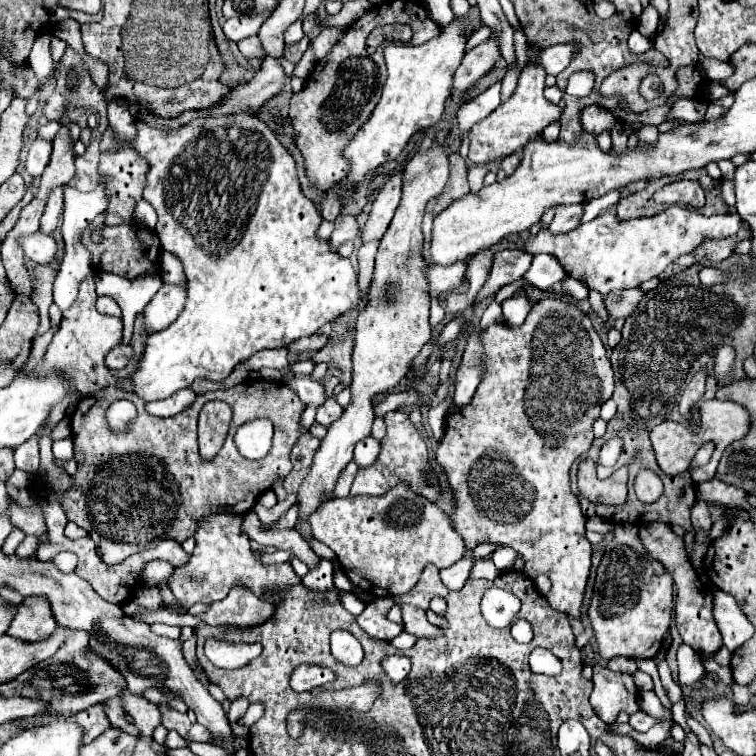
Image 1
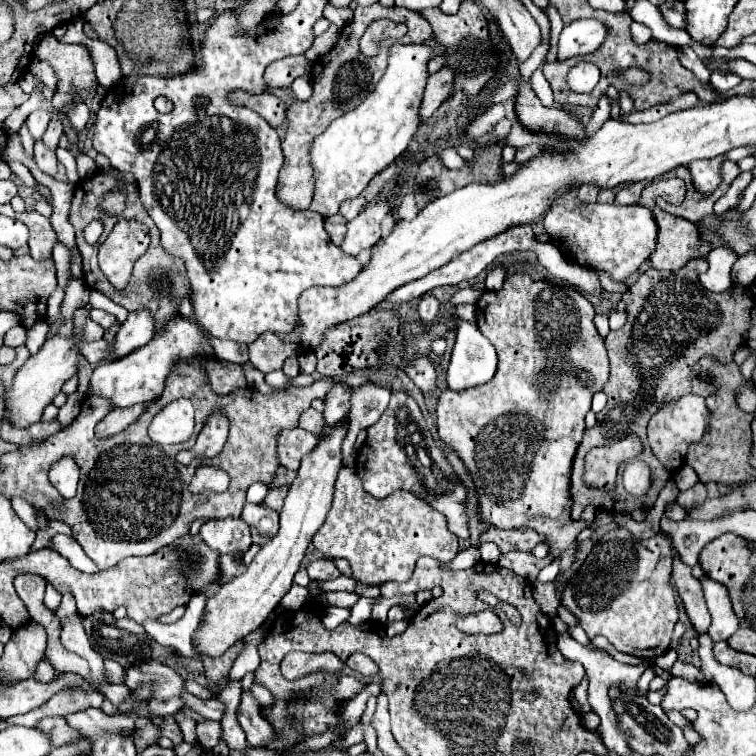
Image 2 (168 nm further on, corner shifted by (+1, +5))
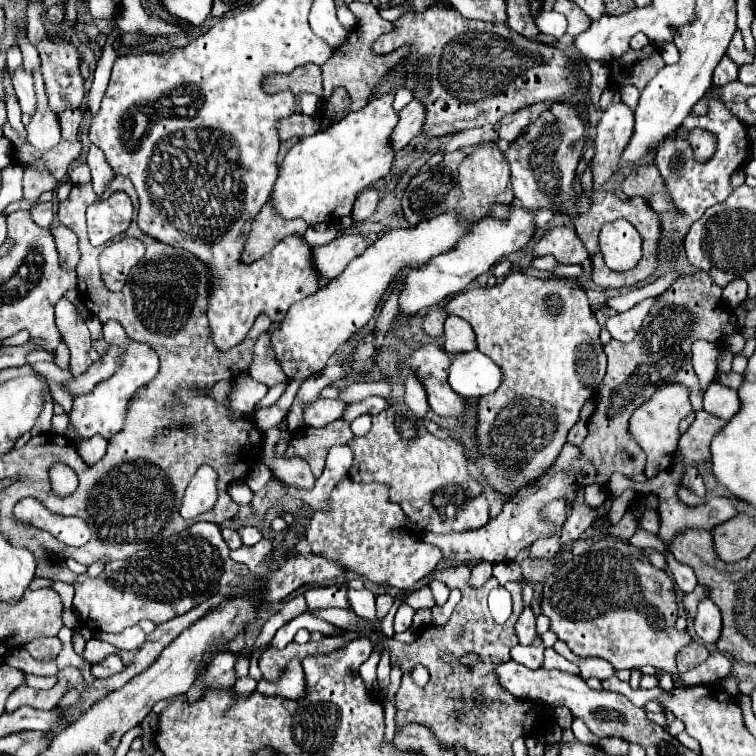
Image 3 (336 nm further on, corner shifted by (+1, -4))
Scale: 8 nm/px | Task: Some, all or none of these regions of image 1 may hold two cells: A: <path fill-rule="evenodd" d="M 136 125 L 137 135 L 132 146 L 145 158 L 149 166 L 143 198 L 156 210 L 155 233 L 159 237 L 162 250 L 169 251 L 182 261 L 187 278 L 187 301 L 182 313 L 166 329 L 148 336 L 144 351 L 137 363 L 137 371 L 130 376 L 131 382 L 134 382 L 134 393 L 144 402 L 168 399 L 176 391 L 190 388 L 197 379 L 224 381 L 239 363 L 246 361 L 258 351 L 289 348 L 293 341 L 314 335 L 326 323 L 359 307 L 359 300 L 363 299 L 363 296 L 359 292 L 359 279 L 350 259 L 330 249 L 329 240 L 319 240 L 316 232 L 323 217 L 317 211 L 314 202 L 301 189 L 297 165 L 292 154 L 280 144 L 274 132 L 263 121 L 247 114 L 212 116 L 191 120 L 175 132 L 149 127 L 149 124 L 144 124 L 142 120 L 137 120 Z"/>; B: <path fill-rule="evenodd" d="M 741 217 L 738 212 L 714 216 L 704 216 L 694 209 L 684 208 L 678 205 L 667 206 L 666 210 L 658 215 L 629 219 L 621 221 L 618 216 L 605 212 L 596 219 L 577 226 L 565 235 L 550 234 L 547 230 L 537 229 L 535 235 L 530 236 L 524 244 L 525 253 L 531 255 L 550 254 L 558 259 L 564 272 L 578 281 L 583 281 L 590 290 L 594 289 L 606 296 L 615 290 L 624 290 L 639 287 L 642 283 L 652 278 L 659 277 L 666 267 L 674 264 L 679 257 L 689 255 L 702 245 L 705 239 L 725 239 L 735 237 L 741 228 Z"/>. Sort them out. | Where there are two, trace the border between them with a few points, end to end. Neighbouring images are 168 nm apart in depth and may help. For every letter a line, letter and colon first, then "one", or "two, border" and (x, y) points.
A: one
B: one

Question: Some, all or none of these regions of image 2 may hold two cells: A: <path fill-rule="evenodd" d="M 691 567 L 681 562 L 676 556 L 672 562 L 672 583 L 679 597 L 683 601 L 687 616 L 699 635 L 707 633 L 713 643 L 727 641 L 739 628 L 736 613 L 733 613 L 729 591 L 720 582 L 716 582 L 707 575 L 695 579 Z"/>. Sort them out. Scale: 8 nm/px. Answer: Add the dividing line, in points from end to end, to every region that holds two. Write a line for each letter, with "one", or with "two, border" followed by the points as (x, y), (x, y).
A: two, border (698, 579), (710, 616), (710, 623), (706, 632)

